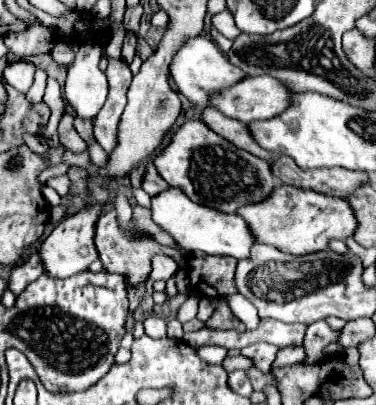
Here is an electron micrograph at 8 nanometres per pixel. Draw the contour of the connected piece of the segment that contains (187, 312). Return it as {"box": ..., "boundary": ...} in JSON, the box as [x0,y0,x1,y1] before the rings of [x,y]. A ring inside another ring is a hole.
{"box":[178,298,198,322],"boundary":[[[188,298],[182,306],[180,306],[180,310],[178,310],[178,320],[180,322],[188,322],[188,320],[192,320],[194,316],[196,316],[196,310],[198,310],[198,298]]]}

